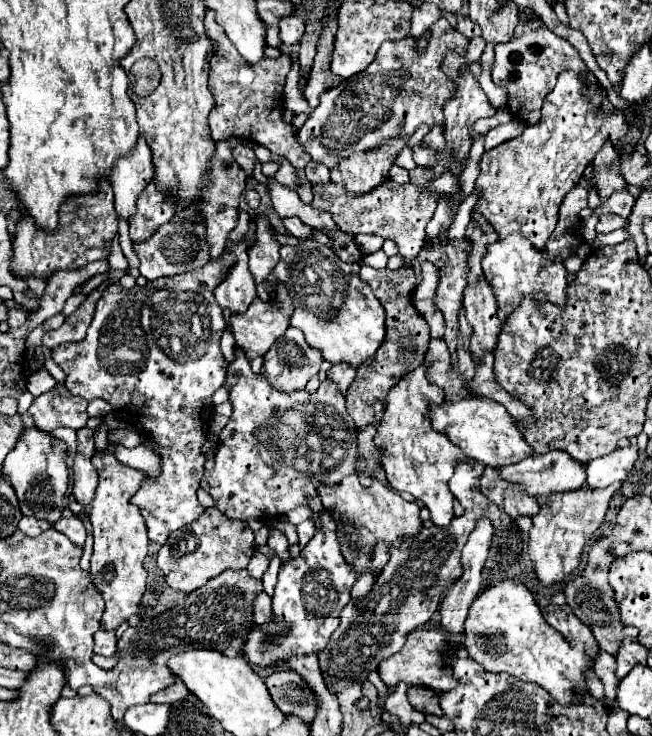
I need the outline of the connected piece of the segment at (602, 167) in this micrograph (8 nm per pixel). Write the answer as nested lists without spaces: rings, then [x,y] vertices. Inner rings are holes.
[[[606,142],[602,146],[592,164],[594,164],[594,180],[598,182],[598,194],[602,202],[606,202],[612,196],[612,192],[628,188],[628,182],[620,172],[620,154],[614,150],[612,142]]]

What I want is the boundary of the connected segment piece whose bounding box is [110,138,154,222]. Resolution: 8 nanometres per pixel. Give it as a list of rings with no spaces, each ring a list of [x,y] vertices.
[[[144,138],[138,140],[138,146],[130,158],[122,158],[118,162],[114,176],[110,176],[110,184],[116,196],[116,214],[122,220],[130,220],[136,214],[136,200],[150,184],[154,176],[154,162],[150,146]]]

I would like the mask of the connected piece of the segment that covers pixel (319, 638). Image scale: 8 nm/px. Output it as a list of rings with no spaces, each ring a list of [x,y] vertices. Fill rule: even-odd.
[[[330,512],[322,514],[322,530],[308,542],[302,550],[302,556],[282,564],[278,574],[277,584],[272,596],[273,622],[268,626],[254,626],[246,640],[244,654],[252,668],[270,666],[276,660],[286,660],[290,654],[310,654],[320,652],[328,642],[332,632],[340,626],[340,610],[350,602],[350,588],[356,580],[356,574],[344,562],[340,554],[340,544],[336,538],[336,526],[332,522]],[[304,584],[304,598],[298,588]],[[342,594],[342,596],[340,596]],[[310,610],[334,610],[328,616],[316,616]],[[262,636],[262,638],[260,638]]]

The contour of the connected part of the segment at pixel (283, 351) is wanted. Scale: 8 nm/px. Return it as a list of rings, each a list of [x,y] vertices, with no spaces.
[[[288,328],[266,352],[262,372],[278,390],[296,392],[306,388],[322,362],[322,354],[308,346],[304,334],[298,328]]]

